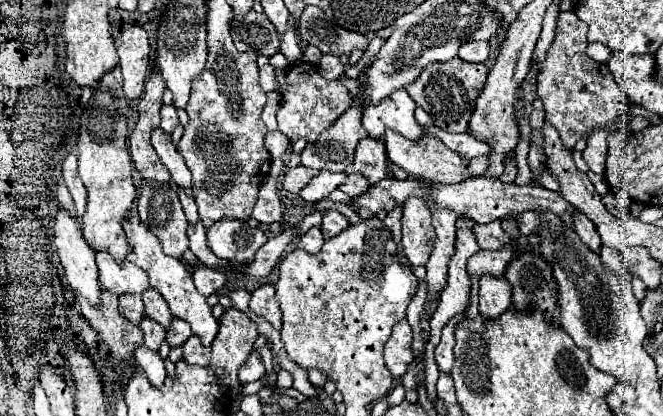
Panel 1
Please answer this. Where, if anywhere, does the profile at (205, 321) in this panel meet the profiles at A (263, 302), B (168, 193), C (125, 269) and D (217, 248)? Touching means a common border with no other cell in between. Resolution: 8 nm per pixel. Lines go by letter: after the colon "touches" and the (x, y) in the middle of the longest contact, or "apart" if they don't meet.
A: apart
B: touches (159, 241)
C: touches (142, 269)
D: apart

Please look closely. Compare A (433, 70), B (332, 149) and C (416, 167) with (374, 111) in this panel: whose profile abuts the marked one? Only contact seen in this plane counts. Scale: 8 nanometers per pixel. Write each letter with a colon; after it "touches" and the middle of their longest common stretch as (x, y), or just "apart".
A: touches (411, 97)
B: touches (361, 122)
C: touches (402, 134)

